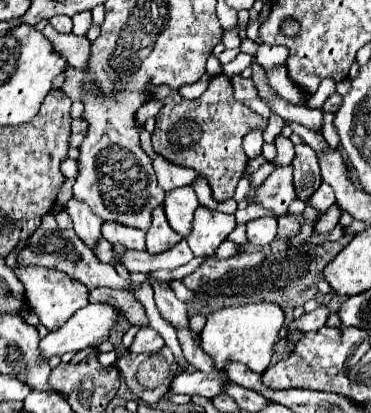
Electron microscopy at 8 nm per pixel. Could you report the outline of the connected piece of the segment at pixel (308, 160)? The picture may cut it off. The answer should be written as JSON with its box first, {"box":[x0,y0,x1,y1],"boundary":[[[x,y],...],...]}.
{"box":[292,142,322,202],"boundary":[[[302,142],[296,146],[296,156],[292,160],[292,166],[294,166],[296,196],[306,202],[312,196],[312,192],[318,190],[318,186],[322,184],[318,156],[308,144]]]}

